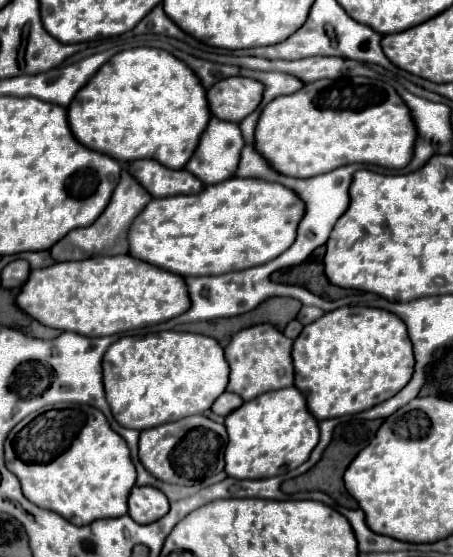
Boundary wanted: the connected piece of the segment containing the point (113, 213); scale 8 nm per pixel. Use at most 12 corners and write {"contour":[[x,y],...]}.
{"contour":[[122,164],[98,220],[54,244],[56,262],[128,254],[128,228],[150,202]]}

